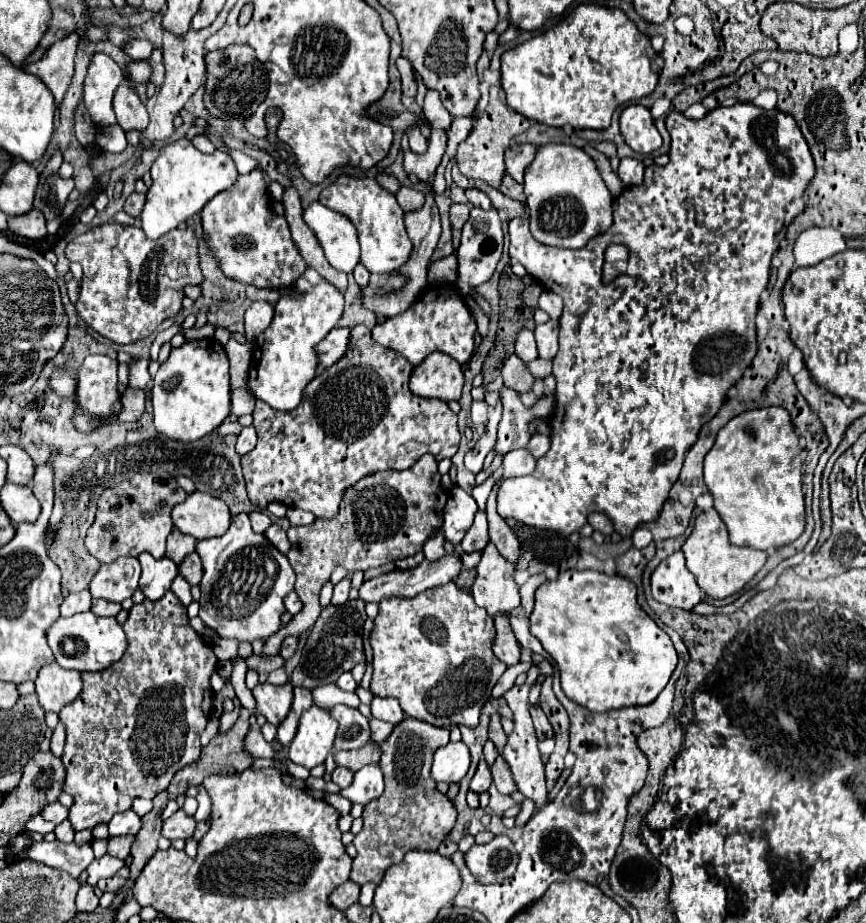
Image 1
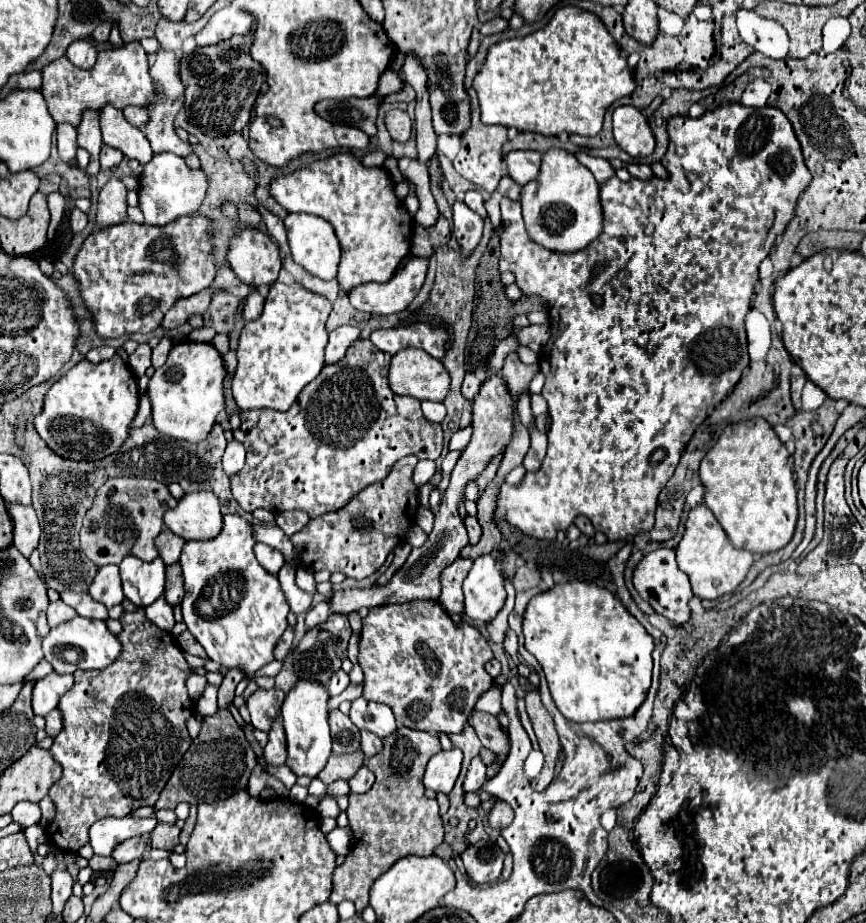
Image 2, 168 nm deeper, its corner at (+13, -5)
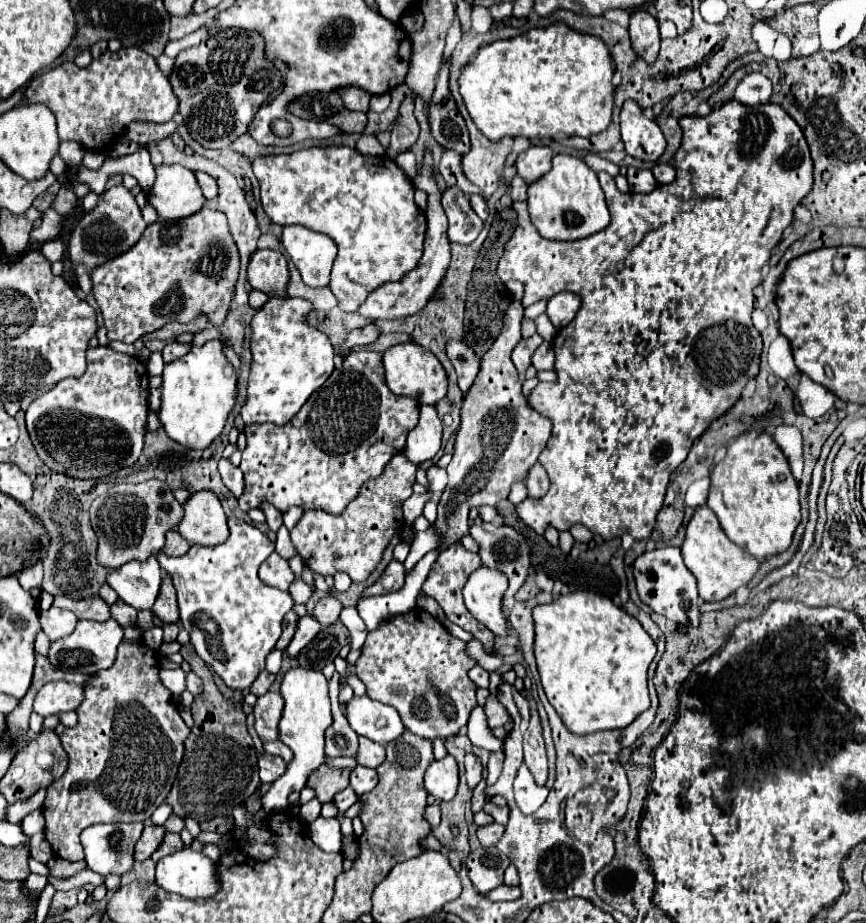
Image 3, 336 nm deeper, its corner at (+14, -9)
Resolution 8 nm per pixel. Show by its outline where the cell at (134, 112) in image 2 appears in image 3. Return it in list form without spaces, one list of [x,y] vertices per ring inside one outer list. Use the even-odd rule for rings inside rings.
[[[167,122],[167,124],[129,124],[129,132],[125,136],[133,142],[139,144],[149,144],[149,142],[159,142],[163,138],[169,138],[177,130],[177,122]]]

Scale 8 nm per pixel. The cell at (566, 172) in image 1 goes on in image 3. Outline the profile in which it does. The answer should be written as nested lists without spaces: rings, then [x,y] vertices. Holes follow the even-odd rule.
[[[567,154],[553,156],[553,168],[529,186],[529,214],[539,234],[549,240],[581,240],[609,224],[609,210],[597,174],[581,158]]]

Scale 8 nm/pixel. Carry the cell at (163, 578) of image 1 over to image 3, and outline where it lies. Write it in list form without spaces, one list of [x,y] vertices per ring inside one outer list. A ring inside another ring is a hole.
[[[147,558],[145,562],[127,562],[121,568],[111,570],[107,584],[125,604],[137,610],[149,610],[157,600],[161,576],[163,574],[157,560]]]

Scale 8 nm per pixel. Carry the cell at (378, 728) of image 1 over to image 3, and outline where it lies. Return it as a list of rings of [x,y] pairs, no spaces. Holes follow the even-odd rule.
[[[359,738],[359,750],[357,750],[357,764],[367,768],[377,768],[385,760],[385,748],[377,742]]]

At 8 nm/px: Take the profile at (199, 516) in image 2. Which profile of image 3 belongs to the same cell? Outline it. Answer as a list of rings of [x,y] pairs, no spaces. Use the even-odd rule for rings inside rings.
[[[197,492],[185,502],[185,516],[177,532],[189,542],[199,546],[217,546],[229,538],[227,516],[219,498],[209,492]]]

